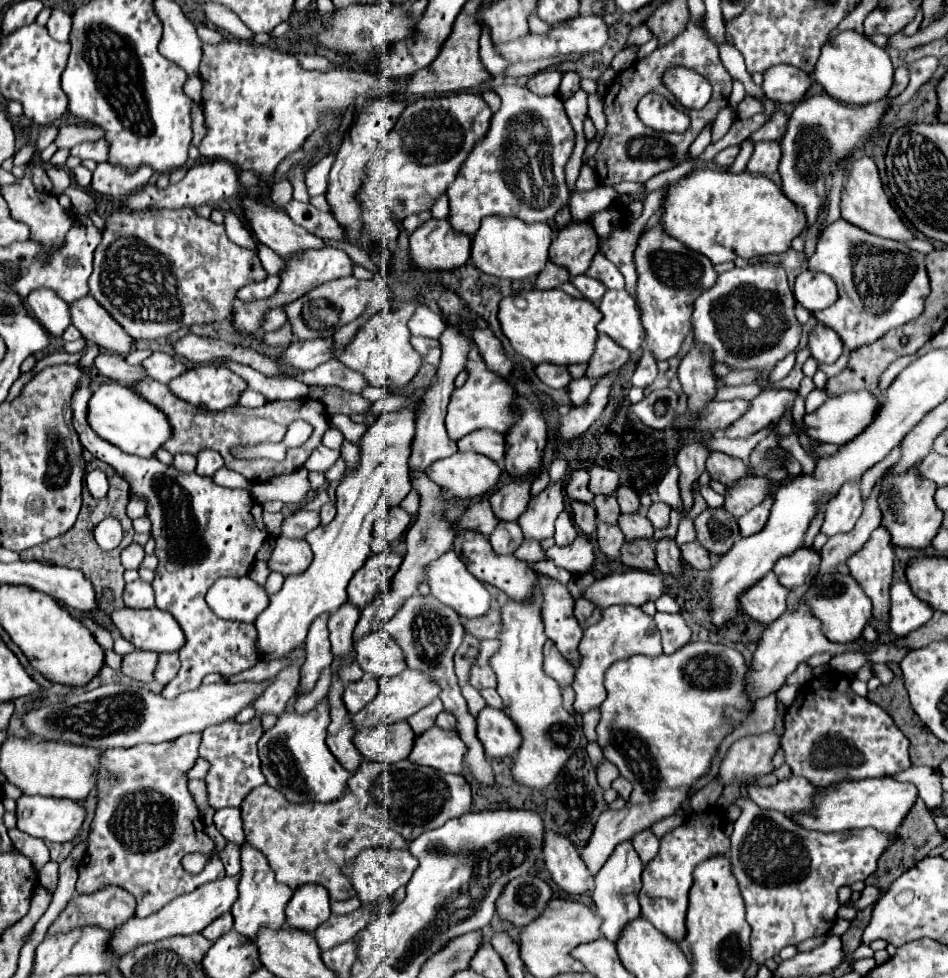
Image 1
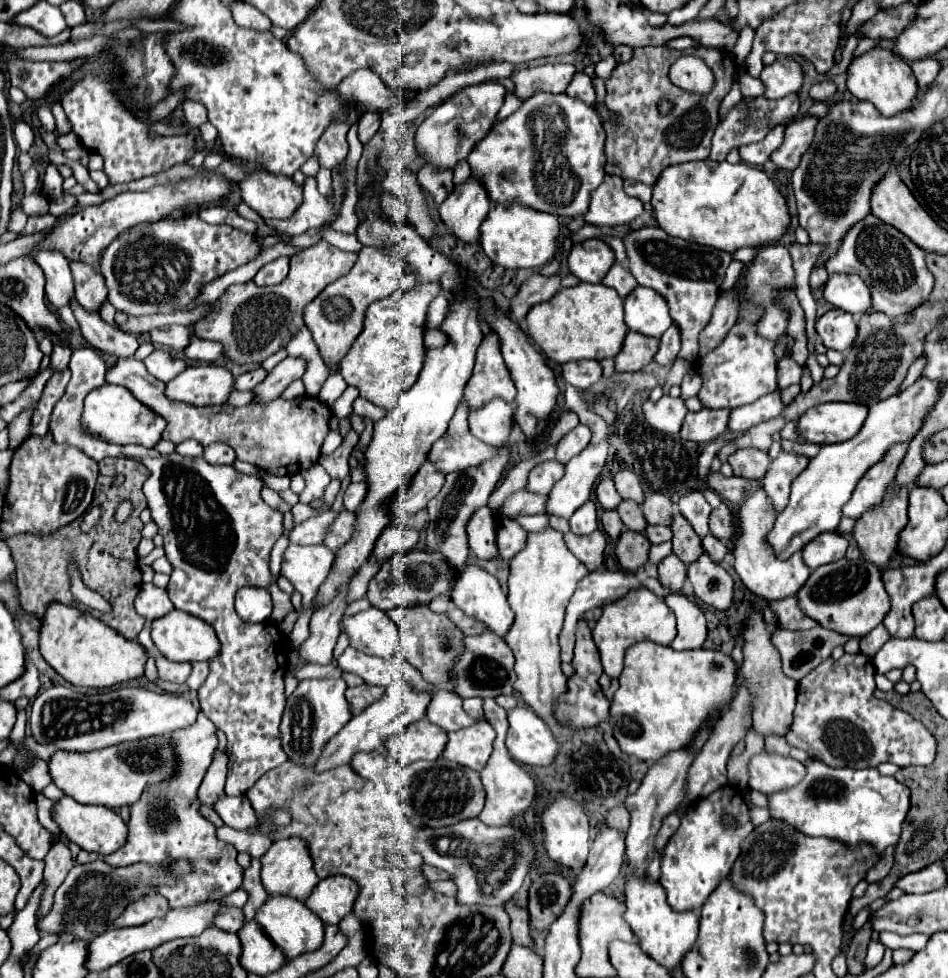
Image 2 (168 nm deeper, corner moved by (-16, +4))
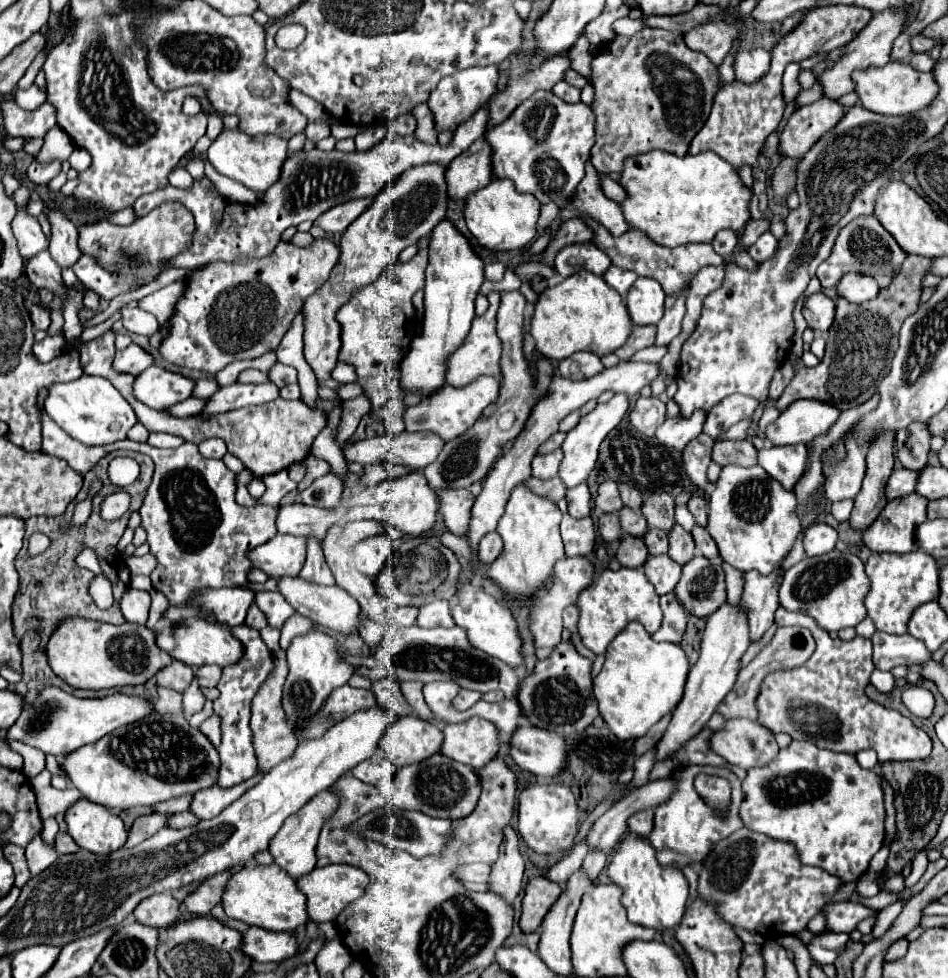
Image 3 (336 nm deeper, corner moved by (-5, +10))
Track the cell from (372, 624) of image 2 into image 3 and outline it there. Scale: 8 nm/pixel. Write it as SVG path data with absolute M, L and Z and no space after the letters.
M279 578L279 592L299 614L311 618L315 624L335 632L337 636L347 638L361 630L361 606L351 594L347 594L339 586L317 586L305 582L303 578Z

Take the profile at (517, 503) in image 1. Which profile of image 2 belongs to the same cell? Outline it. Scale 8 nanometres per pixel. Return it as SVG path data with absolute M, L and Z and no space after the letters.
M548 460L532 468L526 488L536 494L548 494L554 482L558 482L562 476L564 476L564 464L558 464L556 460Z

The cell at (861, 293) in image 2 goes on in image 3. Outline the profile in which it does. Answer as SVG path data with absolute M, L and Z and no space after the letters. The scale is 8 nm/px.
M855 272L843 274L843 278L837 282L835 290L837 290L837 296L845 298L851 304L867 302L879 294L877 282L873 282L873 278L863 276L863 274L855 274Z

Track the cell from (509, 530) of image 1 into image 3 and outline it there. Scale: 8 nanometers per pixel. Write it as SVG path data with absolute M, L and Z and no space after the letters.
M495 530L489 532L489 534L485 534L481 538L479 546L477 546L479 560L481 562L487 562L487 564L491 564L501 554L501 550L503 550L503 540L501 540L501 536Z

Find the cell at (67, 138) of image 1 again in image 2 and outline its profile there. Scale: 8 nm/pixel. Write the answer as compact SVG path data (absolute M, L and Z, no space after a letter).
M74 132L60 134L60 136L56 138L56 142L58 142L58 146L60 146L62 150L68 150L68 148L76 148L76 146L80 146L80 140L78 140L78 136L76 136Z

